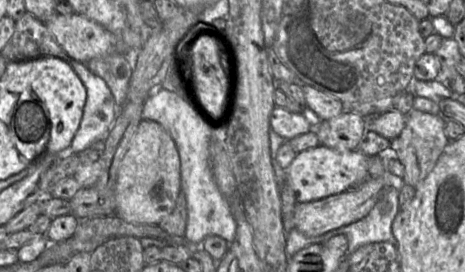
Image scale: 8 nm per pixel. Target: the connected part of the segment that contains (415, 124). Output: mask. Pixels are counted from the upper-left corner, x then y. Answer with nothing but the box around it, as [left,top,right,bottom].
[390,108,449,188]

